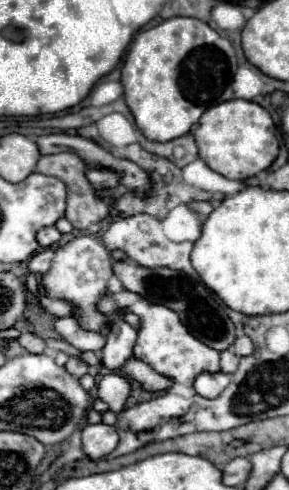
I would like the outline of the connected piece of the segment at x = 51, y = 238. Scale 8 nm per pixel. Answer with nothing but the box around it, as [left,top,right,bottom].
[36,227,60,247]

